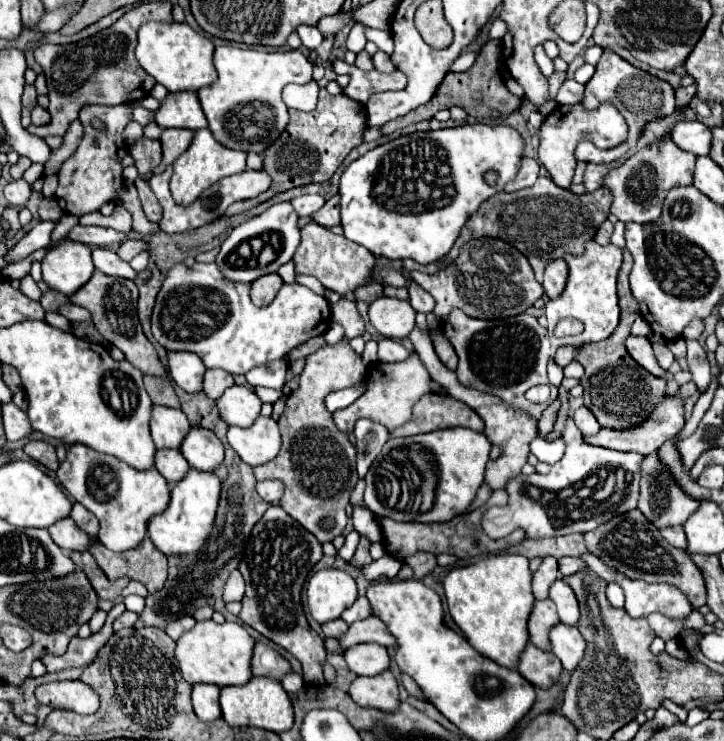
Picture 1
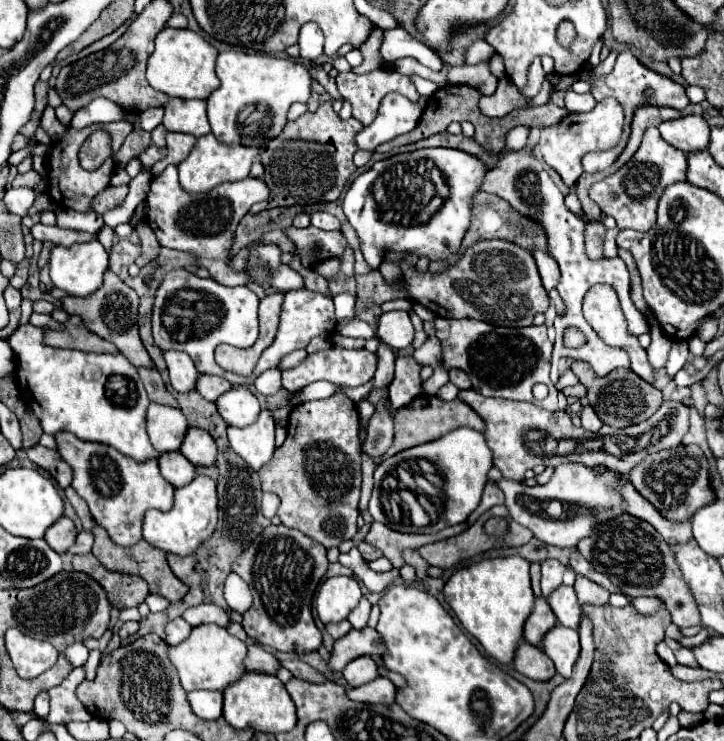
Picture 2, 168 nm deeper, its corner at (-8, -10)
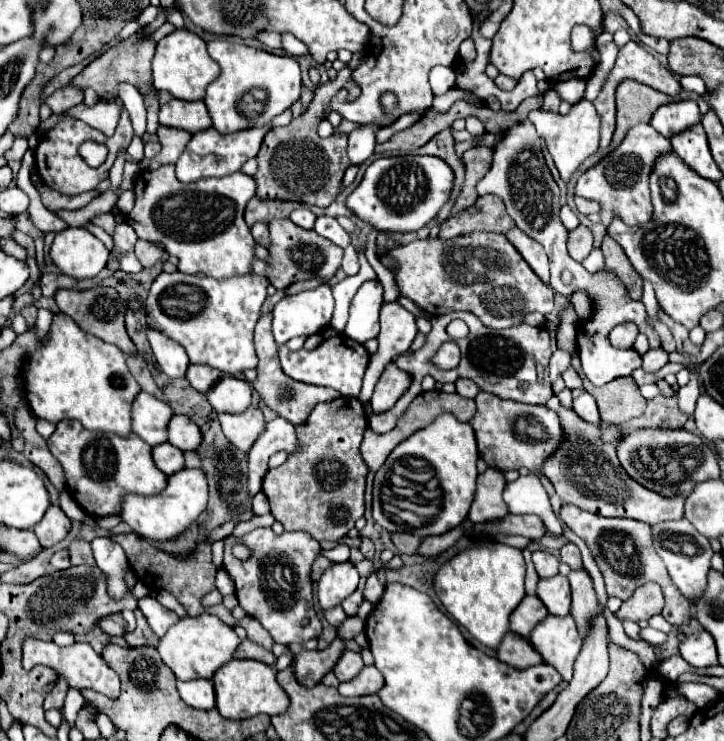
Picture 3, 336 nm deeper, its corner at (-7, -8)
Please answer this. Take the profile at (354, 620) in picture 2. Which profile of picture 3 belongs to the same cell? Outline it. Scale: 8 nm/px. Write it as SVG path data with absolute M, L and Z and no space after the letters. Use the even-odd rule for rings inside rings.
M355 590L351 596L347 596L347 598L341 602L341 606L343 606L343 610L347 612L347 616L355 616L357 610L359 610L359 606L361 606L361 602L363 602L363 594L361 594L361 590Z

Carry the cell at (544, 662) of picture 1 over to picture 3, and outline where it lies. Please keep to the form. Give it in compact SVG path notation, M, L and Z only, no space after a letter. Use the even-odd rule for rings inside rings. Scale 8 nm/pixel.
M513 632L505 634L505 638L501 640L495 652L497 652L497 660L513 668L529 668L543 662L539 652L523 636L517 636Z

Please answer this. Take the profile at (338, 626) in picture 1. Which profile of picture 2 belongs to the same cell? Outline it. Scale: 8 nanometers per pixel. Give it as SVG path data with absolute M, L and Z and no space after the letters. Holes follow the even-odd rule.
M338 622L338 624L328 624L328 626L326 626L326 632L328 632L334 640L346 636L350 630L352 630L352 626L350 626L348 622Z

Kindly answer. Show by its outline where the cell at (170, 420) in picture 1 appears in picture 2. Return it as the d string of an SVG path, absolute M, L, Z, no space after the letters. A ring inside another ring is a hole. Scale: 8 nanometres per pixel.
M150 404L148 408L148 436L152 446L164 454L164 452L176 452L182 446L182 440L188 432L188 420L178 408Z

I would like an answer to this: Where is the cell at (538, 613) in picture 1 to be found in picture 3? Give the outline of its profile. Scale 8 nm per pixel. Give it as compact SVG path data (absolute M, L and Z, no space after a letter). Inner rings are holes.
M525 596L521 600L521 604L509 616L511 632L515 632L523 638L529 638L529 632L533 630L533 624L541 622L547 614L549 612L547 612L545 604L537 596Z

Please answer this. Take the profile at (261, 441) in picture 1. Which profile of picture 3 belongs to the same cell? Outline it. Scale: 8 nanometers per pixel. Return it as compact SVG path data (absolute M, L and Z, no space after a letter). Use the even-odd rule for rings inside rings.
M249 406L245 412L239 414L217 414L223 434L229 438L233 446L237 446L243 452L249 452L251 444L257 440L259 432L263 432L265 420L259 408Z

